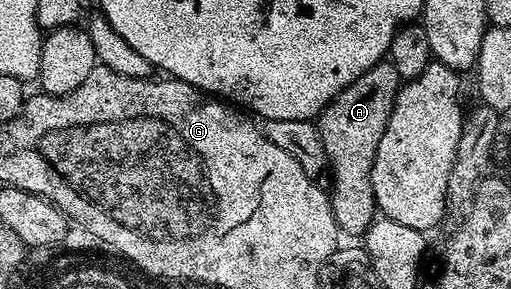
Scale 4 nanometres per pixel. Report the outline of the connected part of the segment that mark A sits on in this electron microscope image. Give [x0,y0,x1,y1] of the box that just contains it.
[315,62,402,237]

